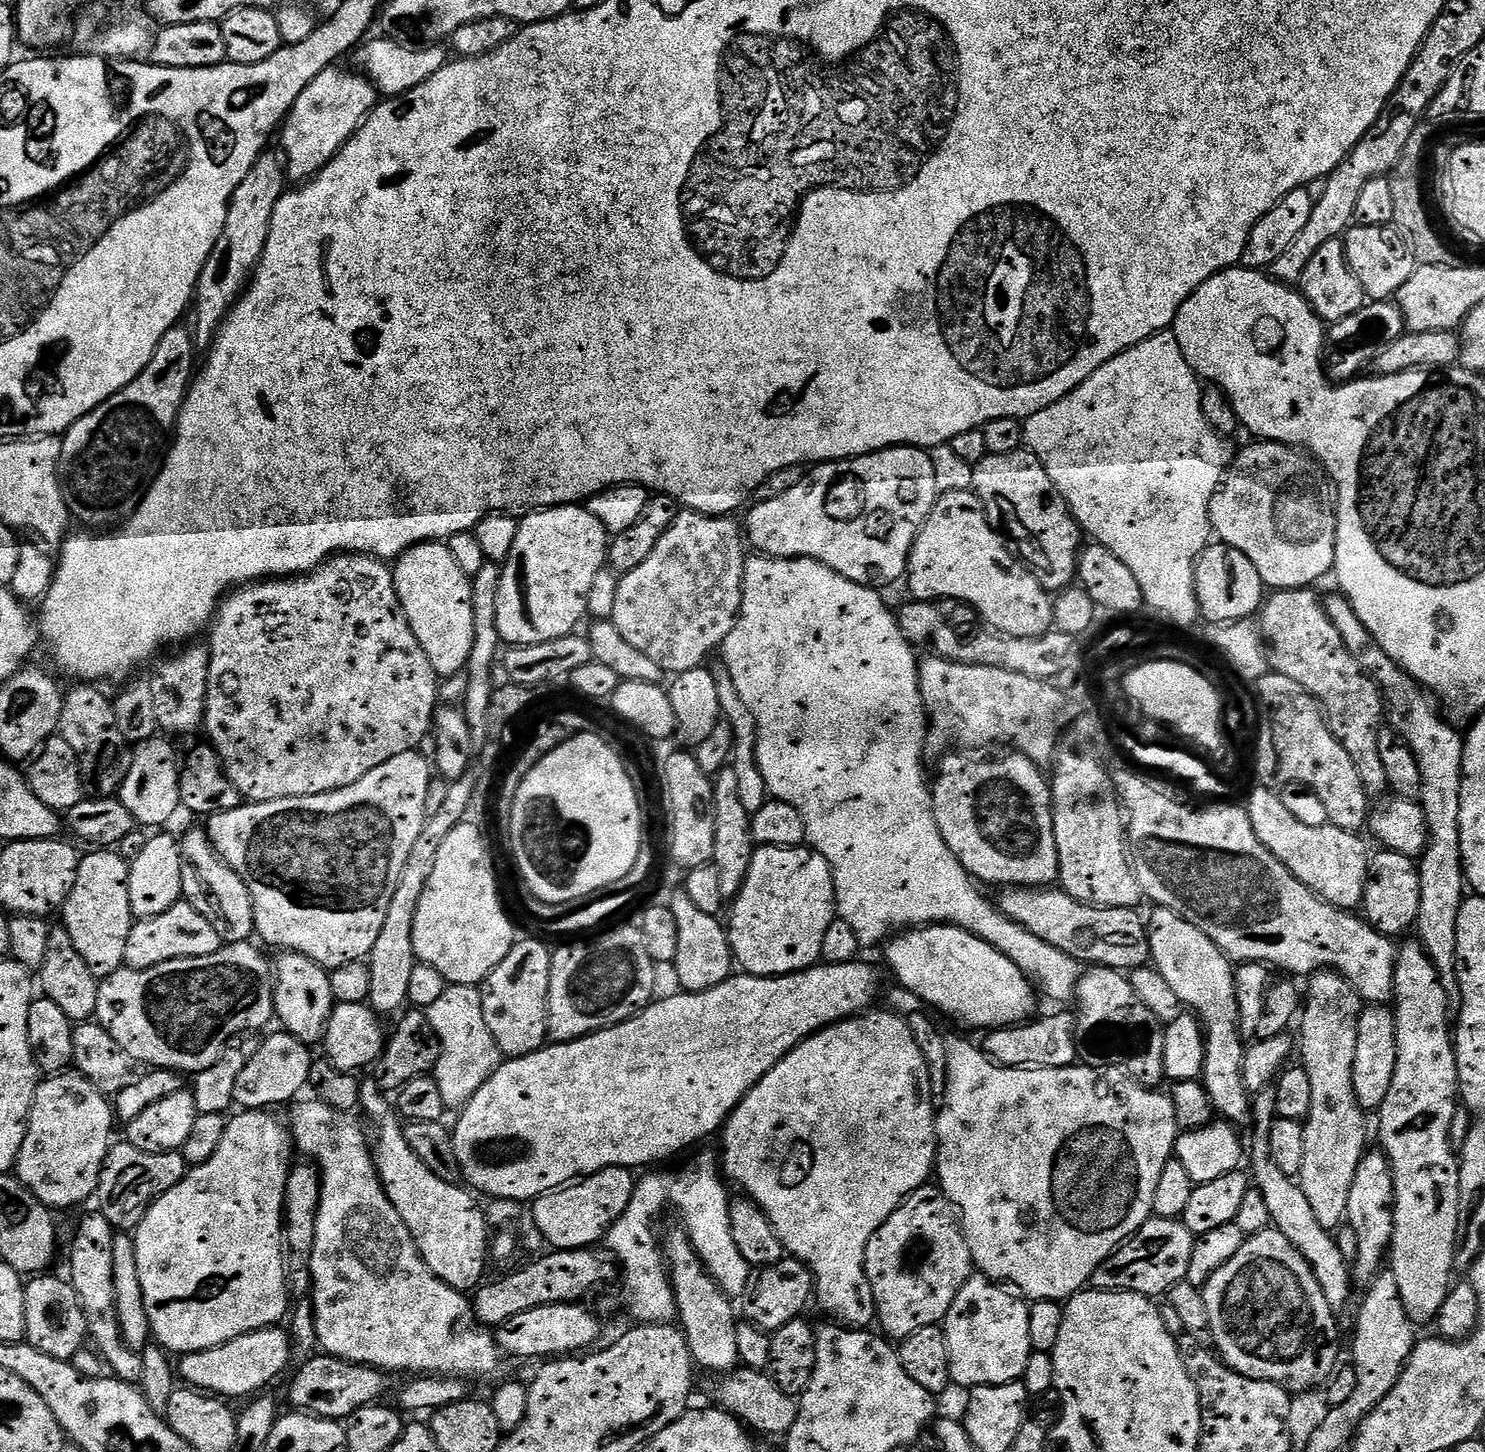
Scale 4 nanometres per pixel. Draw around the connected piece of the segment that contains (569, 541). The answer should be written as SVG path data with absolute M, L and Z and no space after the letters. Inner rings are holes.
M561 504L558 508L541 508L532 510L520 520L518 526L518 538L514 540L512 555L504 561L502 565L501 585L498 586L497 600L497 626L498 634L505 645L515 646L518 644L537 644L538 642L550 642L554 638L573 635L580 624L580 619L588 616L588 599L590 598L590 589L596 577L608 562L608 545L610 543L610 533L594 518L594 514L588 512L587 507L580 504Z

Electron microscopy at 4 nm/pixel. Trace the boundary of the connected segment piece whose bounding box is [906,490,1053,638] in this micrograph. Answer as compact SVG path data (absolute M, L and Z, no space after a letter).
M969 490L964 492L946 492L937 499L936 505L930 510L928 521L922 526L922 530L918 534L918 538L912 547L912 553L908 555L908 571L906 573L906 585L912 591L911 595L917 600L925 602L944 602L940 600L961 600L964 604L969 604L978 615L984 619L983 623L989 628L994 628L1002 634L1010 634L1014 638L1034 638L1035 636L1044 636L1046 633L1053 631L1052 626L1052 602L1053 597L1048 589L1043 588L1038 582L1038 578L1034 578L1034 574L1028 571L1016 557L1011 556L1008 549L1004 547L1004 539L1000 537L1000 533L996 531L996 527L988 521L988 515L984 509L984 503L977 498L975 491Z

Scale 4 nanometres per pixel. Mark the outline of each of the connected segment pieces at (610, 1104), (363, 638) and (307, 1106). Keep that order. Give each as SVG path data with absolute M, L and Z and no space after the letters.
M853 962L850 964L817 963L805 972L795 972L789 976L750 976L747 974L733 974L705 992L677 991L677 996L668 996L665 1000L657 999L635 1016L615 1024L613 1028L604 1028L600 1032L592 1032L580 1040L572 1040L568 1044L549 1043L525 1056L514 1056L505 1059L500 1069L481 1086L478 1094L459 1113L460 1121L454 1127L453 1142L463 1179L469 1189L477 1193L485 1192L485 1197L493 1200L519 1200L531 1202L542 1194L552 1192L556 1188L563 1188L577 1178L591 1176L594 1172L601 1172L603 1168L631 1168L639 1170L643 1164L656 1166L659 1160L668 1160L679 1152L687 1150L691 1144L704 1140L723 1129L732 1111L744 1100L744 1095L751 1090L786 1054L790 1054L807 1036L813 1036L831 1024L846 1020L871 1009L872 1004L881 995L880 976L868 964Z
M346 552L324 561L314 572L287 578L269 578L263 582L243 585L239 590L233 591L216 609L211 632L212 657L208 663L208 693L203 731L208 732L207 739L224 763L225 772L238 786L241 797L249 801L313 796L345 788L366 778L370 770L390 762L390 758L417 751L422 738L429 735L438 707L438 677L430 666L430 658L426 658L426 650L418 646L418 638L414 638L410 622L406 622L402 602L398 602L392 568L375 556L368 556L364 552Z
M319 1098L311 1099L301 1099L291 1109L290 1133L295 1151L315 1163L322 1186L312 1255L310 1297L316 1310L319 1347L339 1360L365 1364L388 1374L414 1372L410 1374L451 1374L465 1378L494 1375L500 1364L502 1368L502 1353L495 1335L484 1326L456 1332L456 1323L464 1315L469 1315L469 1301L465 1293L455 1292L446 1286L446 1282L439 1280L420 1257L406 1222L402 1222L402 1214L394 1210L394 1202L390 1202L384 1181L376 1171L370 1136L364 1133L363 1126L355 1120L357 1117L353 1113L339 1112Z

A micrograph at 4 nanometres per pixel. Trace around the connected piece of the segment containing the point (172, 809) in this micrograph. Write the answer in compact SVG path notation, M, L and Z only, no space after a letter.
M168 738L147 740L131 753L132 765L128 767L128 774L120 787L118 799L126 806L126 810L130 810L139 825L164 824L176 811L181 811L182 764L178 756L176 760L176 752L171 743L173 744L173 741Z

